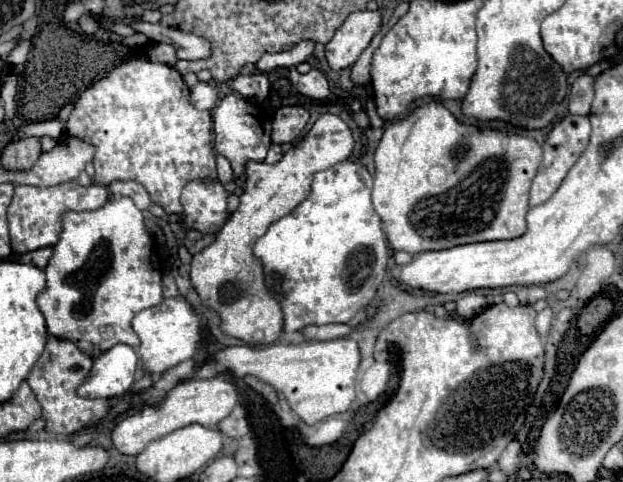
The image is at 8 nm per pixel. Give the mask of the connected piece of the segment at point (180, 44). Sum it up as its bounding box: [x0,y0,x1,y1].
[156,27,210,59]

